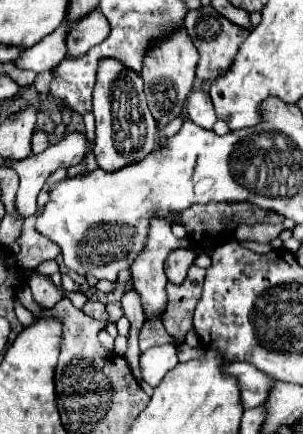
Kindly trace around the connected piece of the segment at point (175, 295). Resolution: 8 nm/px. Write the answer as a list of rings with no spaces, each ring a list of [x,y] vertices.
[[[190,267],[188,277],[182,285],[168,283],[168,309],[162,315],[162,323],[178,343],[182,343],[186,333],[192,329],[192,315],[196,303],[202,297],[202,285],[204,269],[198,267]]]

